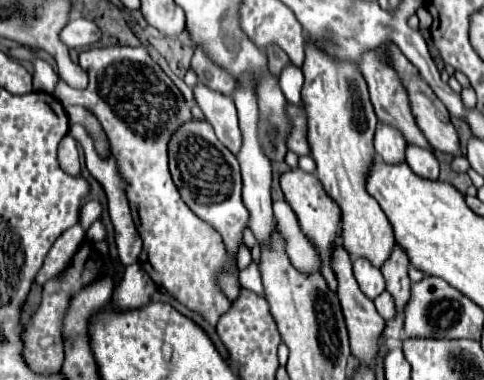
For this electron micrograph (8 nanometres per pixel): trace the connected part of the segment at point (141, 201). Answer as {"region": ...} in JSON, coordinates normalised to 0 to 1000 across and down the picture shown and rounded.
{"region":[[[252,118],[190,124],[165,139],[165,176],[186,197],[182,234],[161,239],[140,229],[132,213],[120,213],[112,234],[112,255],[120,255],[124,266],[136,266],[136,276],[182,282],[207,318],[211,339],[219,345],[223,371],[231,382],[231,403],[248,429],[248,455],[260,461],[256,466],[264,482],[260,513],[277,561],[281,603],[298,639],[289,666],[298,676],[289,676],[289,697],[326,755],[339,755],[372,797],[380,797],[397,818],[409,818],[430,850],[446,850],[450,834],[475,808],[471,782],[463,776],[463,766],[455,766],[455,750],[446,745],[450,724],[463,713],[463,697],[475,687],[471,682],[475,661],[463,650],[455,613],[438,592],[417,582],[405,561],[397,561],[393,545],[384,545],[347,450],[347,397],[343,397],[347,355],[355,355],[355,345],[372,334],[372,324],[397,313],[393,282],[384,276],[376,245],[364,234],[351,203],[314,161],[314,150],[293,118],[289,124],[252,124]]]}

